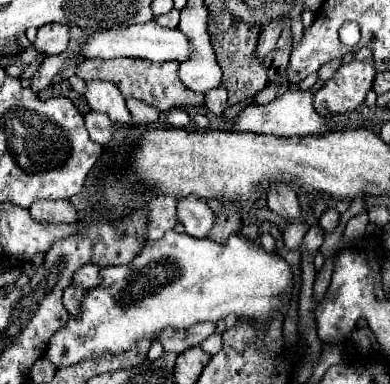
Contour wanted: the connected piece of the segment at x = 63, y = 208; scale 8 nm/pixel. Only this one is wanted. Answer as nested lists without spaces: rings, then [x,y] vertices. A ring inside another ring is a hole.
[[[36,201],[30,215],[38,223],[76,223],[78,213],[70,201]]]

